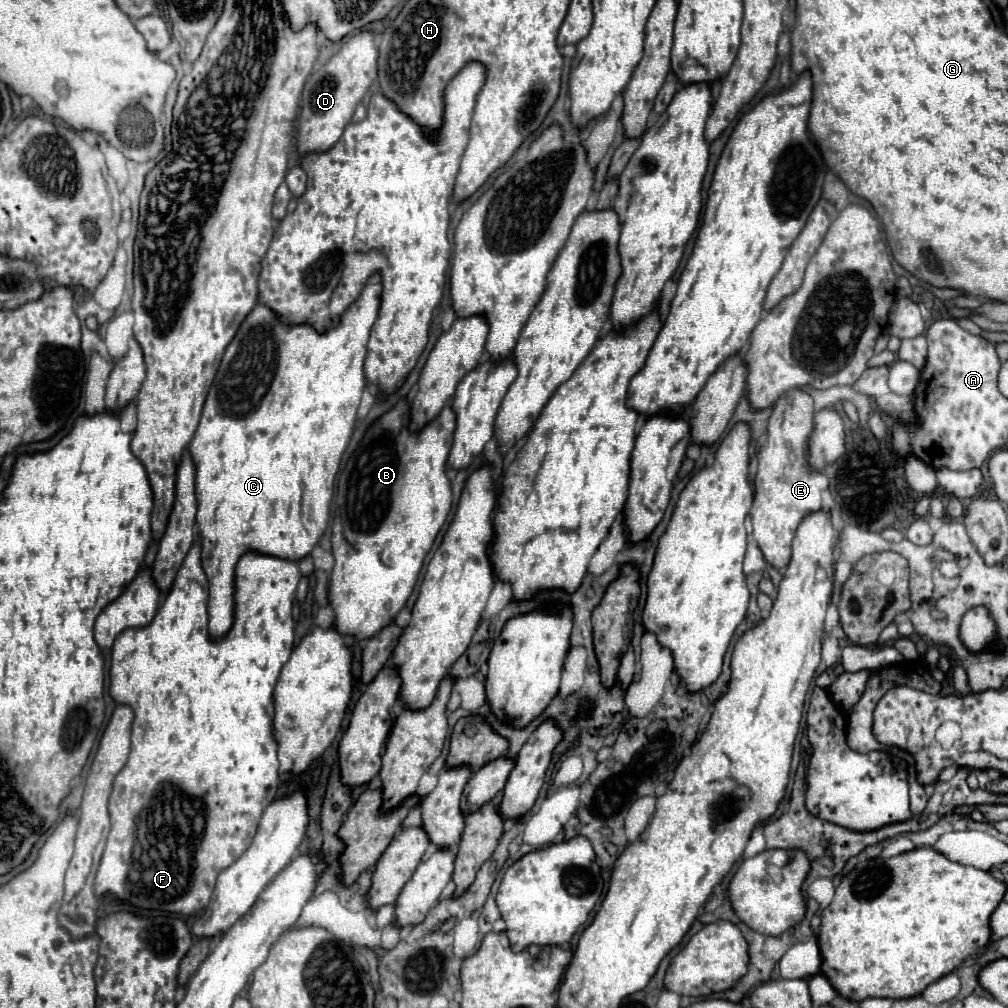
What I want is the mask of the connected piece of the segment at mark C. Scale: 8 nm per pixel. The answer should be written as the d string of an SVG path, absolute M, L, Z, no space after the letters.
M372 274L358 300L352 302L348 306L348 310L340 316L338 326L332 326L324 332L318 332L312 324L284 324L280 322L278 314L274 310L270 310L268 306L264 306L262 302L258 302L252 312L244 318L244 322L240 324L234 340L228 344L218 374L214 378L214 384L208 392L204 410L202 410L202 418L198 424L198 430L188 446L190 456L196 464L196 500L198 500L198 514L196 514L196 522L200 528L200 540L202 540L202 568L208 576L210 582L210 602L208 602L208 616L210 616L210 634L212 638L220 638L224 636L234 620L234 568L238 564L238 558L242 554L246 554L248 550L256 550L262 554L270 554L270 556L278 556L278 558L288 558L288 560L300 560L306 554L310 554L310 550L314 548L314 544L320 540L320 536L324 534L326 526L328 526L328 518L330 518L330 500L334 494L334 478L340 466L340 458L342 452L346 450L352 430L354 430L354 422L356 422L356 410L366 386L366 376L364 376L364 358L366 358L366 344L370 338L370 330L372 324L378 318L378 310L380 310L380 294L382 294L382 284L380 284L380 274Z

